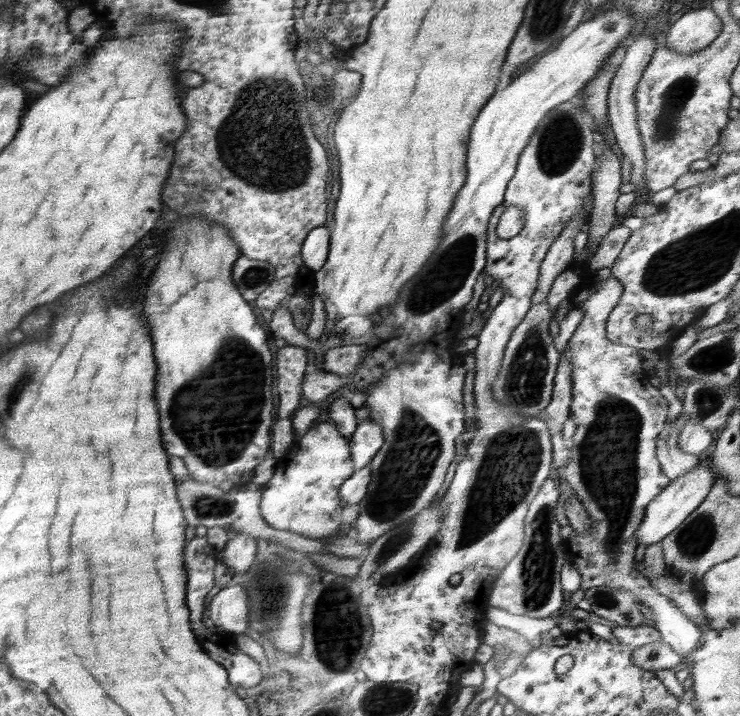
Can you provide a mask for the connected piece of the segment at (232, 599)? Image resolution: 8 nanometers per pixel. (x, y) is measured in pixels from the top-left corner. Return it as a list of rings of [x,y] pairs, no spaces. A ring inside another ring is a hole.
[[[244,586],[224,587],[209,605],[210,618],[217,628],[228,637],[244,633],[248,627],[248,598]],[[232,632],[232,634],[228,634]]]

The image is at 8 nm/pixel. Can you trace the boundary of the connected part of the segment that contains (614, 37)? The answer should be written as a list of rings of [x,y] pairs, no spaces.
[[[618,4],[612,10],[604,12],[604,15],[588,15],[578,27],[573,30],[556,49],[536,61],[530,69],[520,74],[500,90],[496,92],[486,106],[480,110],[474,126],[470,131],[470,141],[467,150],[467,176],[464,186],[456,195],[454,206],[450,210],[444,224],[444,236],[438,244],[438,248],[432,252],[430,262],[404,286],[400,292],[400,298],[391,311],[391,319],[384,320],[380,326],[373,325],[374,338],[366,344],[368,354],[360,362],[356,372],[350,376],[340,376],[332,372],[320,370],[315,364],[315,353],[306,349],[307,366],[302,379],[302,398],[308,402],[320,402],[329,394],[341,386],[356,384],[358,390],[368,392],[366,406],[372,408],[368,418],[380,424],[384,434],[384,443],[381,450],[372,458],[369,469],[372,470],[372,480],[368,486],[368,493],[359,503],[358,520],[352,529],[356,532],[360,543],[372,544],[380,535],[387,533],[398,525],[416,517],[420,511],[428,508],[435,500],[435,496],[442,487],[446,471],[455,456],[456,437],[464,432],[464,378],[465,369],[460,362],[453,362],[455,354],[456,336],[462,328],[462,316],[466,312],[465,306],[472,300],[474,284],[478,275],[484,271],[486,264],[487,227],[492,211],[504,202],[504,193],[508,183],[516,172],[518,157],[524,147],[530,142],[540,120],[548,114],[552,108],[569,101],[586,82],[590,82],[600,69],[602,60],[608,57],[620,43],[624,42],[631,34],[633,17],[630,14],[622,14]]]

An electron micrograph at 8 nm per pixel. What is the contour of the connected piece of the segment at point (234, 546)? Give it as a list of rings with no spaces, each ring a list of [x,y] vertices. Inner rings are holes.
[[[238,533],[226,543],[224,548],[224,563],[226,567],[233,569],[235,575],[246,574],[251,565],[256,562],[257,540],[248,533]]]

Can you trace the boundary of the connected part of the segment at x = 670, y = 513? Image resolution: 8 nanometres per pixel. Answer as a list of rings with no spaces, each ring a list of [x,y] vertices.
[[[698,461],[698,465],[680,477],[671,480],[669,486],[666,486],[652,502],[648,504],[645,510],[644,518],[636,530],[636,539],[638,539],[638,548],[646,548],[654,543],[659,543],[666,535],[677,530],[678,525],[684,522],[684,519],[700,506],[700,503],[706,498],[707,494],[713,488],[716,476],[711,467],[704,466]]]

